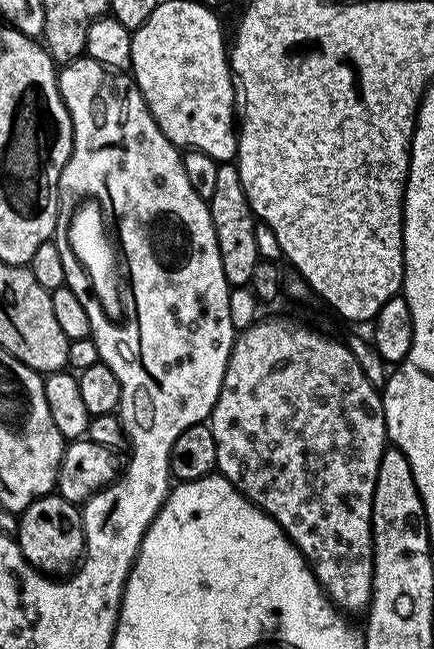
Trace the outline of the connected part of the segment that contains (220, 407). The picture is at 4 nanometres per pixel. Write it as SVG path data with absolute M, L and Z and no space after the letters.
M260 320L248 329L241 331L232 342L232 353L222 378L222 390L218 402L212 408L210 427L214 434L214 446L218 446L216 467L219 475L224 476L246 497L251 504L264 511L290 538L290 542L304 555L308 568L316 576L316 581L324 589L325 596L337 609L363 613L372 600L372 579L374 578L374 550L372 549L371 516L374 506L375 479L378 466L386 449L388 428L384 425L384 402L378 388L368 381L362 365L344 344L307 328L292 320Z

